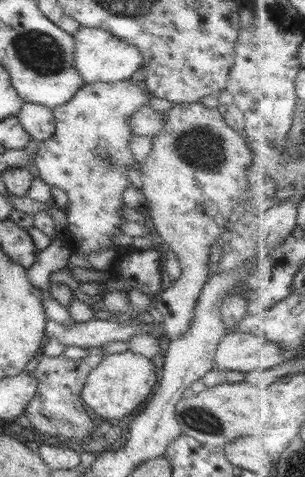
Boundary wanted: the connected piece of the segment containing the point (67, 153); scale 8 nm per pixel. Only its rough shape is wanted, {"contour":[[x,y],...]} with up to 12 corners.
{"contour":[[87,83],[53,108],[39,179],[68,193],[77,253],[123,233],[145,83]]}

